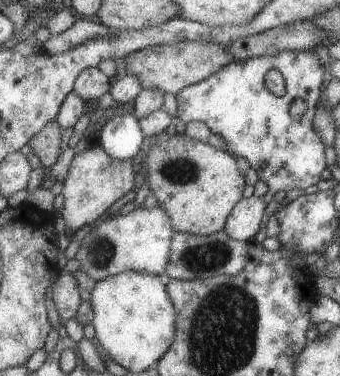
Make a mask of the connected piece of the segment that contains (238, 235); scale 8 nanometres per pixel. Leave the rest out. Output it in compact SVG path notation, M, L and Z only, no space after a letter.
M252 195L248 199L241 199L226 219L223 231L229 239L235 241L253 241L264 215L265 202L262 198Z

